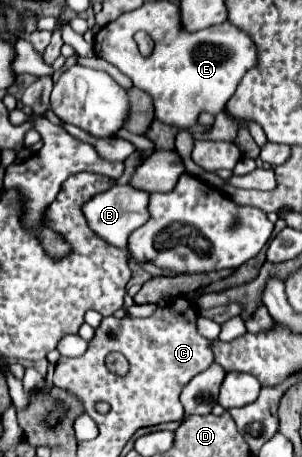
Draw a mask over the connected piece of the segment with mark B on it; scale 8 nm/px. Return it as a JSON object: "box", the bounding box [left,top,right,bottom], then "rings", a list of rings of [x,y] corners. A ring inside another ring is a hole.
{"box":[83,186,149,262],"rings":[[[113,186],[93,198],[89,198],[85,204],[83,204],[83,216],[89,224],[89,228],[99,236],[103,238],[107,244],[115,246],[115,248],[121,248],[121,250],[127,250],[127,258],[129,262],[137,262],[133,258],[133,254],[129,252],[129,246],[127,246],[127,238],[129,234],[147,222],[147,200],[149,200],[149,194],[141,192],[141,190],[133,190],[131,186]]]}

